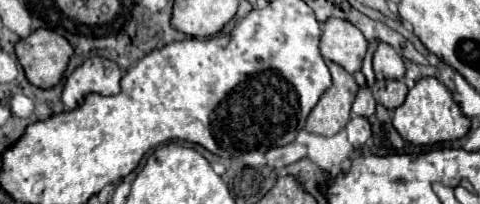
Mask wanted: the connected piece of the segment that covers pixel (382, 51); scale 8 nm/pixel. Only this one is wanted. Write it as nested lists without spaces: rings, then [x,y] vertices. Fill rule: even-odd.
[[[379,43],[373,53],[373,71],[377,79],[403,79],[405,77],[405,61],[397,51],[387,45]]]

